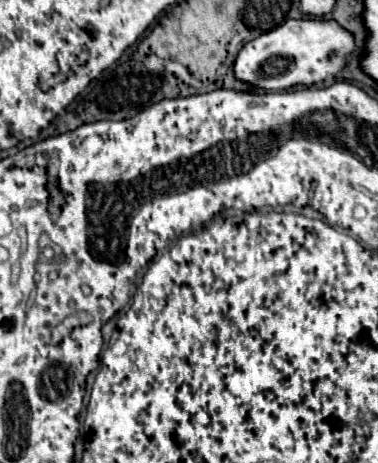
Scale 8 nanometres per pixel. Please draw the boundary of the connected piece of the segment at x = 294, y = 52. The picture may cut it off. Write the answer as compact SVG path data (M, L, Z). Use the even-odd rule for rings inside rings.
M300 18L286 20L282 26L250 40L238 54L234 74L254 88L286 90L298 82L324 82L346 68L350 54L356 50L354 34L336 20Z

